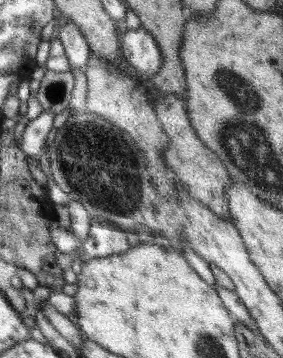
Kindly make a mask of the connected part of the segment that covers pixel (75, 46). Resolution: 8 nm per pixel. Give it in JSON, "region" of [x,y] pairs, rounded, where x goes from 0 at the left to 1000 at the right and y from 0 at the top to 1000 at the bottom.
{"region":[[[240,59],[226,75],[201,81],[194,103],[226,123],[251,193],[300,198],[304,176],[322,156],[311,117],[258,59]]]}

